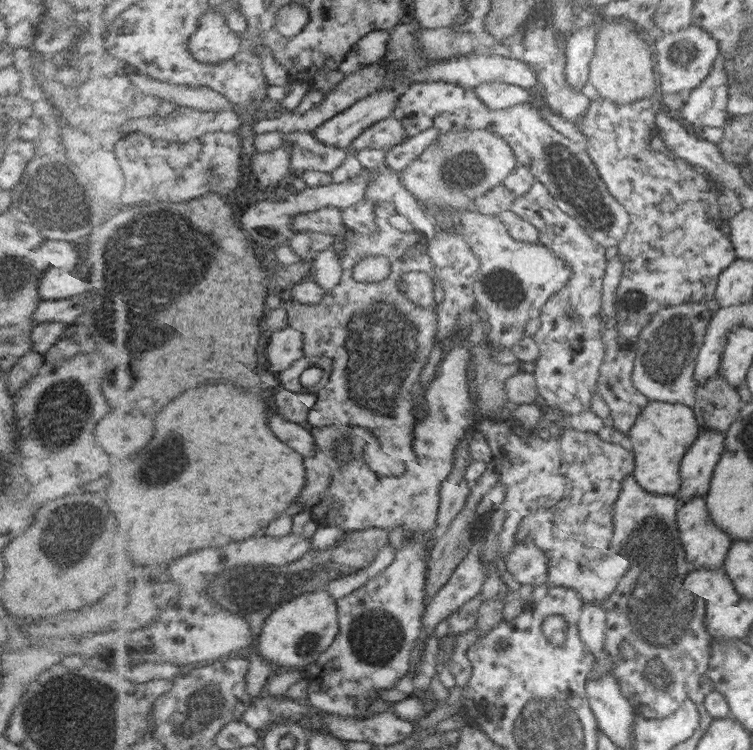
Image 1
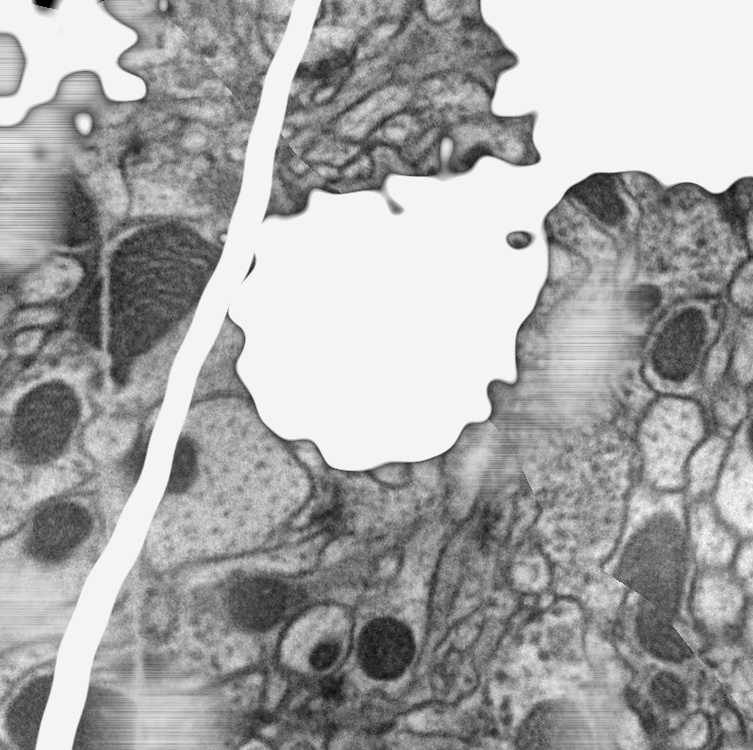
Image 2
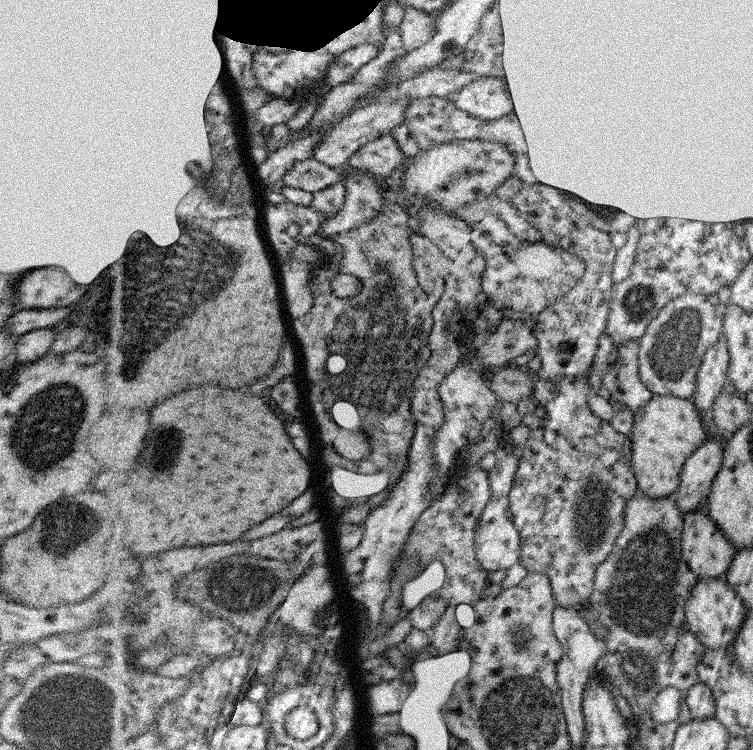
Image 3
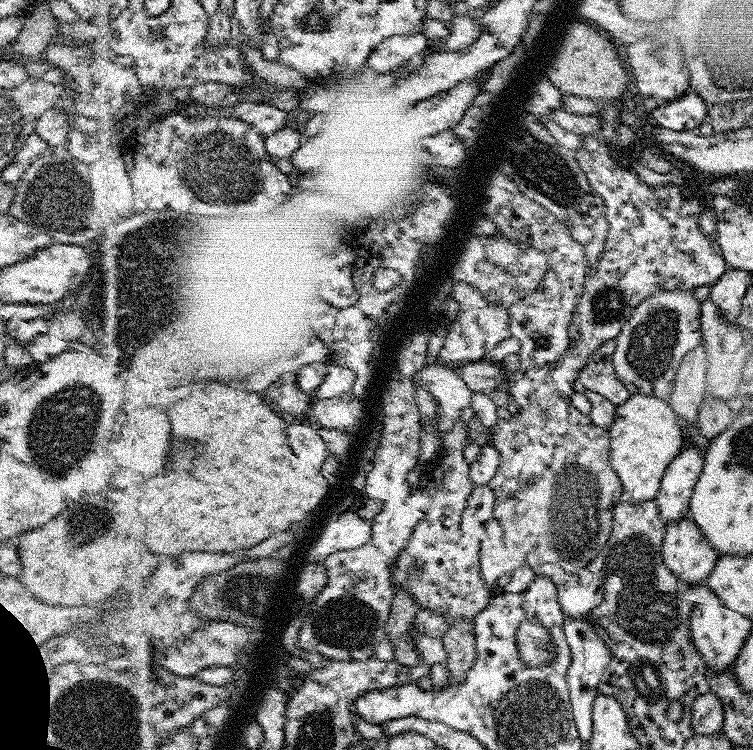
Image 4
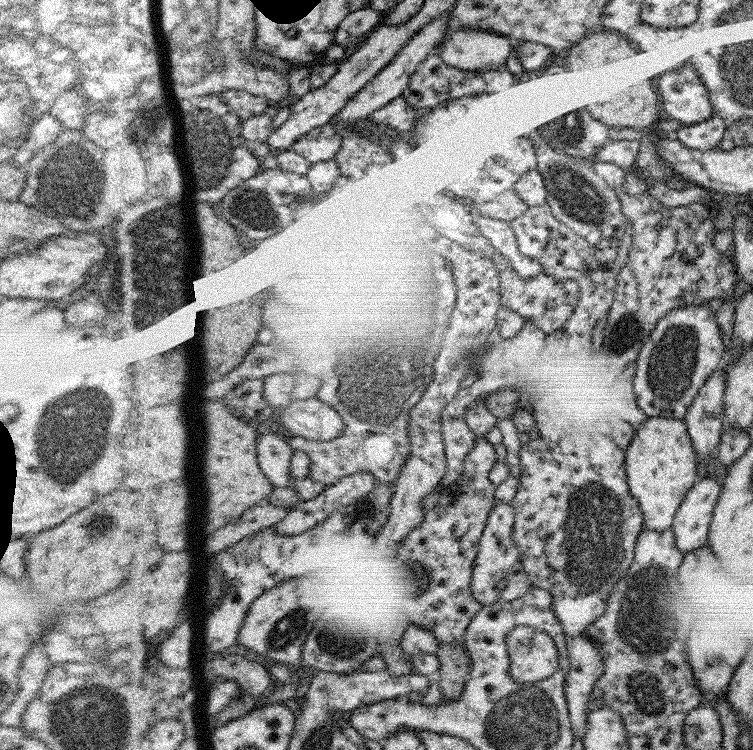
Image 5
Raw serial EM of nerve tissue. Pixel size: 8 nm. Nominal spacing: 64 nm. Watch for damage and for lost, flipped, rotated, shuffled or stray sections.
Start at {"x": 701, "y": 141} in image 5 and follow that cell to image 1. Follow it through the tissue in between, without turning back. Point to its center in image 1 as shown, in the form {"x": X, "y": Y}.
{"x": 706, "y": 106}

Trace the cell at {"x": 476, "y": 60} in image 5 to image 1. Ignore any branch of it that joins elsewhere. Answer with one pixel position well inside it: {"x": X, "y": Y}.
{"x": 498, "y": 95}

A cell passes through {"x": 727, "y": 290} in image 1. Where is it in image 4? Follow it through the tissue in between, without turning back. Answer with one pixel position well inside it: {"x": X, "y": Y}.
{"x": 729, "y": 293}

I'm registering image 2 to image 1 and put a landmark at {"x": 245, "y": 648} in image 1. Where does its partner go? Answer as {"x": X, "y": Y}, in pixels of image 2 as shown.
{"x": 264, "y": 663}

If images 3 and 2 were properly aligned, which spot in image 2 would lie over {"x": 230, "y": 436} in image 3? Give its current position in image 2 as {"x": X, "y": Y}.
{"x": 238, "y": 446}

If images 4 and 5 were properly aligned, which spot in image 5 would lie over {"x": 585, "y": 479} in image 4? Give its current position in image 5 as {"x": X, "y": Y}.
{"x": 605, "y": 503}

